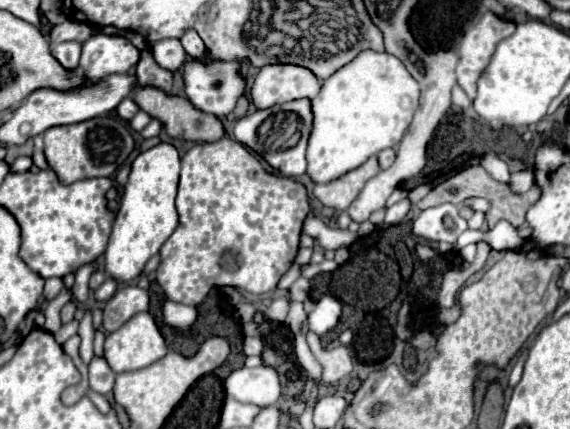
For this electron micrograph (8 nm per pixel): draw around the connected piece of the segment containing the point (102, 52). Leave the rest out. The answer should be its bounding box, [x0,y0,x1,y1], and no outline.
[80,34,140,78]

